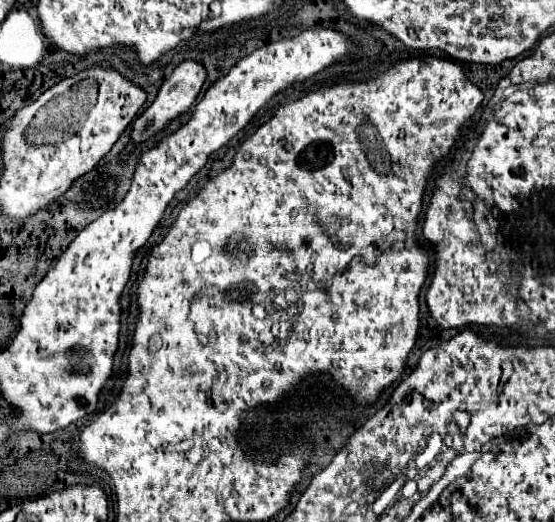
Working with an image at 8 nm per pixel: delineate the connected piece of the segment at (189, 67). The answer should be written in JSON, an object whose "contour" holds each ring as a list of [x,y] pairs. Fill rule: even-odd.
{"contour":[[[187,59],[187,61],[179,63],[179,65],[175,67],[175,71],[171,73],[171,77],[169,77],[167,81],[163,81],[163,85],[161,85],[161,89],[159,89],[159,95],[157,95],[157,99],[151,103],[151,107],[149,107],[139,119],[135,119],[133,129],[131,129],[131,141],[133,141],[133,143],[143,143],[143,141],[147,141],[147,139],[153,137],[157,131],[161,131],[171,119],[175,119],[177,115],[189,111],[189,107],[195,103],[195,99],[197,99],[197,95],[199,95],[199,91],[201,91],[201,87],[203,87],[205,75],[207,75],[207,73],[205,73],[205,67],[203,67],[203,63],[199,63],[199,61]]]}

